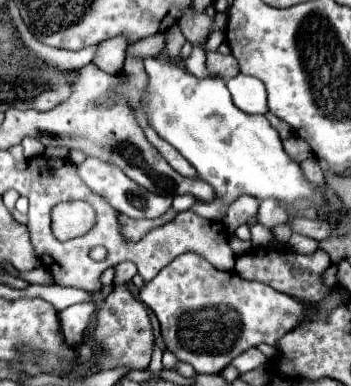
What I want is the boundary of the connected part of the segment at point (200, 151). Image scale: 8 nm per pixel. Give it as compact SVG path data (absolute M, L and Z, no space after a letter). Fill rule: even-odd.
M146 58L144 68L148 84L140 104L148 124L162 140L172 144L226 202L234 202L242 194L260 200L274 196L290 204L298 198L310 198L312 202L324 200L322 192L304 180L300 166L288 158L278 132L268 124L266 116L238 110L220 78L196 78L178 62L158 58ZM224 176L238 178L224 182Z

